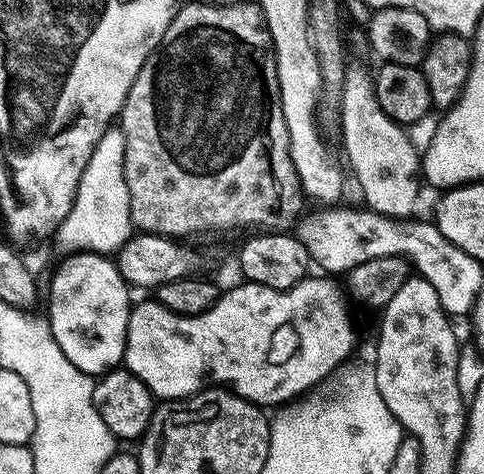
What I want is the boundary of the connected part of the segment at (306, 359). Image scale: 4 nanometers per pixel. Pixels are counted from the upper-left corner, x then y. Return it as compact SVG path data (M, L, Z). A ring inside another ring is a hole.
M317 275L279 292L268 286L242 282L231 292L223 291L207 312L195 316L177 316L154 298L143 304L135 303L128 318L124 367L143 380L152 395L162 402L195 396L211 386L225 386L259 406L281 406L297 400L343 367L353 357L350 355L358 340L344 288L342 293L341 286L334 281L337 279Z

